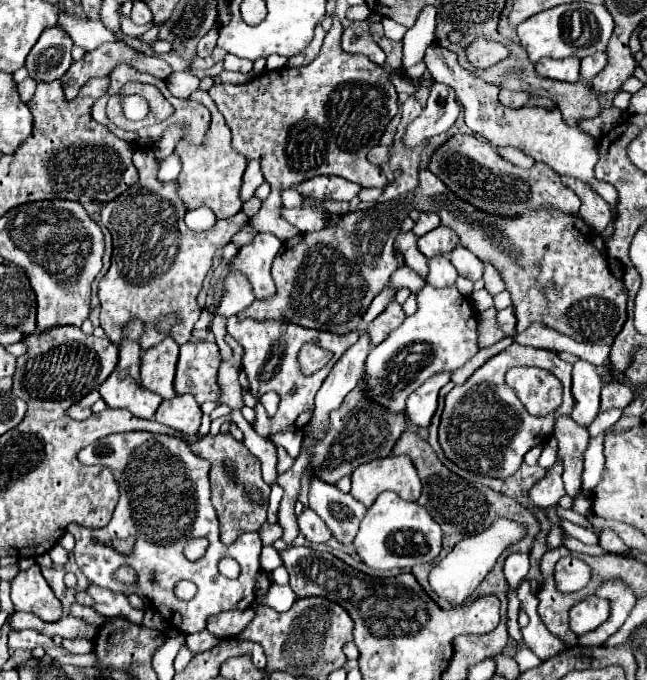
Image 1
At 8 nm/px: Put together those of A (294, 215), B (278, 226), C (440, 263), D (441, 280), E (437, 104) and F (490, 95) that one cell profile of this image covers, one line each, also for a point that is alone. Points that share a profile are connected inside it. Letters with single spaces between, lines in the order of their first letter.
A
B
C D
E
F

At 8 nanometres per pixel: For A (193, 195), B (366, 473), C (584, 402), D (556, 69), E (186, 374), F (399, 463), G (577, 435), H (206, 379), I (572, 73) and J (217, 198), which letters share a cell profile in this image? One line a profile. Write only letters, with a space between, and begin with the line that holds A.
A J
B F
C
D I
E H
G

